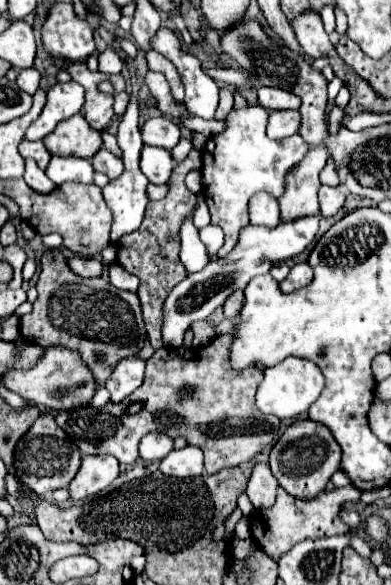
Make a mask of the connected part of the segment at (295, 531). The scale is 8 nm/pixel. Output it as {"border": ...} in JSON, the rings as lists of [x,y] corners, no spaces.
{"border":[[[351,484],[345,488],[335,488],[331,492],[321,492],[313,500],[299,500],[299,498],[291,496],[289,492],[285,492],[283,488],[279,488],[275,506],[253,514],[253,520],[251,520],[253,540],[257,542],[257,546],[263,552],[267,552],[273,560],[277,560],[281,554],[289,552],[297,542],[301,542],[305,538],[317,540],[317,538],[327,538],[327,536],[335,536],[335,534],[345,534],[345,532],[349,532],[349,526],[339,518],[339,512],[345,502],[359,500],[359,496],[361,496],[361,492],[357,488],[353,488]]]}

